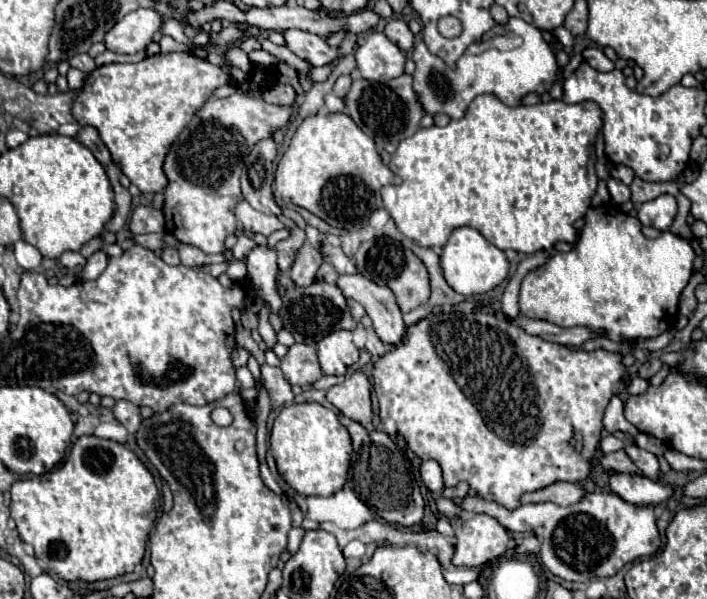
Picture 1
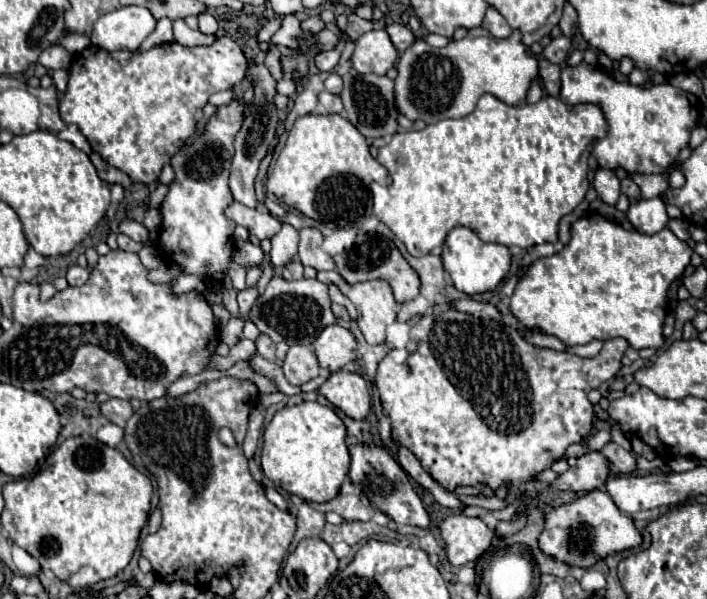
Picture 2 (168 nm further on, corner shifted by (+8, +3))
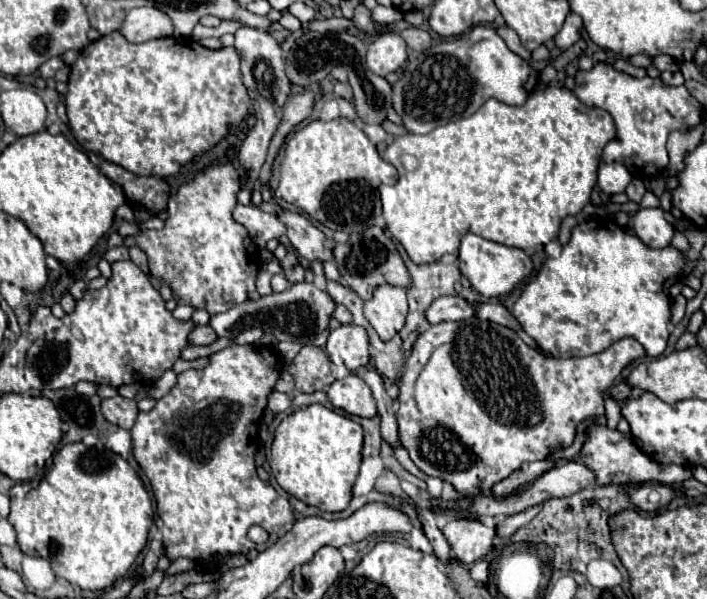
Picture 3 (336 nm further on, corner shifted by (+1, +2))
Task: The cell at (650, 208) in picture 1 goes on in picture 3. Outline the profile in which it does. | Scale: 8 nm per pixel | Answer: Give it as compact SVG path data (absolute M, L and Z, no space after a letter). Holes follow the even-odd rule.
M639 209L635 215L633 215L633 229L635 229L635 235L647 243L649 247L655 247L655 249L661 249L661 247L667 247L673 239L673 225L665 219L663 215L663 209Z

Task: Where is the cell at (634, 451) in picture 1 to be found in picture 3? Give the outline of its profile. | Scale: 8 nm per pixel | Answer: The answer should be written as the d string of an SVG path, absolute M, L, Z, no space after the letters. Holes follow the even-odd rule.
M593 425L589 429L587 441L581 449L581 461L591 467L597 475L599 485L621 485L621 483L663 483L673 485L675 481L683 481L691 477L691 469L671 463L659 465L651 457L639 451L639 447L631 441L627 441L617 429L609 429L605 425Z

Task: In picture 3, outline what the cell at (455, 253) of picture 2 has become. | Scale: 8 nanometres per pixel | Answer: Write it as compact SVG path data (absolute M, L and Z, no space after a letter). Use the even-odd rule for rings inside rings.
M465 233L459 247L459 269L469 279L471 287L485 297L501 297L513 291L513 287L531 273L531 257L517 247L507 247L489 239L483 239L475 233Z

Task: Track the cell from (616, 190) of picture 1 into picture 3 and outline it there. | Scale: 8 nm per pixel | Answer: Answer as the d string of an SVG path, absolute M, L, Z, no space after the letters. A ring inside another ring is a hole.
M601 163L599 165L599 181L597 185L601 187L603 193L607 195L615 195L615 193L623 193L625 187L629 185L631 175L629 171L621 165L621 163Z

